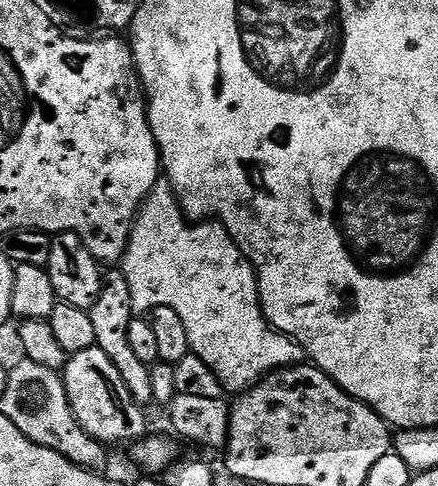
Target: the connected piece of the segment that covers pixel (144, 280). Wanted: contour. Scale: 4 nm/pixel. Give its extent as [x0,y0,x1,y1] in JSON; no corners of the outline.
[122,180,306,394]

